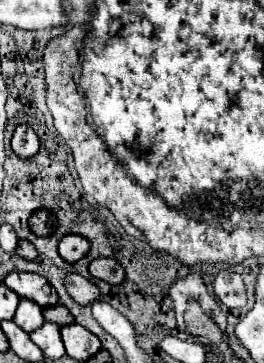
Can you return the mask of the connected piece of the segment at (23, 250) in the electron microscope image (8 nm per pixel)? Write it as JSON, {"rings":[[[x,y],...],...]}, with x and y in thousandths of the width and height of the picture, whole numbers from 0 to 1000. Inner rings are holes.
{"rings":[[[76,661],[68,678],[61,678],[61,700],[83,705],[83,711],[98,711],[98,716],[129,716],[144,694],[136,694],[136,683],[129,683],[121,667],[106,667],[106,661]]]}

